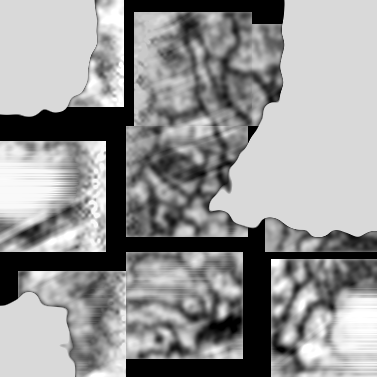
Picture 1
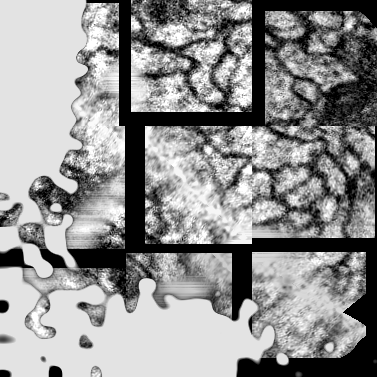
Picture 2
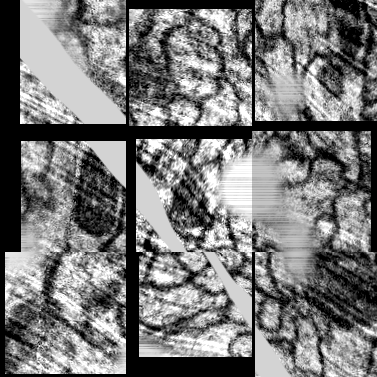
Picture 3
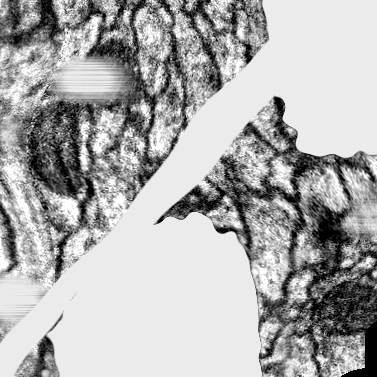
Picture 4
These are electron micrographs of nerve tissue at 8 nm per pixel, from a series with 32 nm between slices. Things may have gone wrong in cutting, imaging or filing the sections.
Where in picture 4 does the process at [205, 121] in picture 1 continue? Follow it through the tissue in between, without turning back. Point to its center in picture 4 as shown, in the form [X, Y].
[169, 111]

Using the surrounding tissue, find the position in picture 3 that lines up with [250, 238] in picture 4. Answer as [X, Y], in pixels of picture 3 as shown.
[237, 251]

